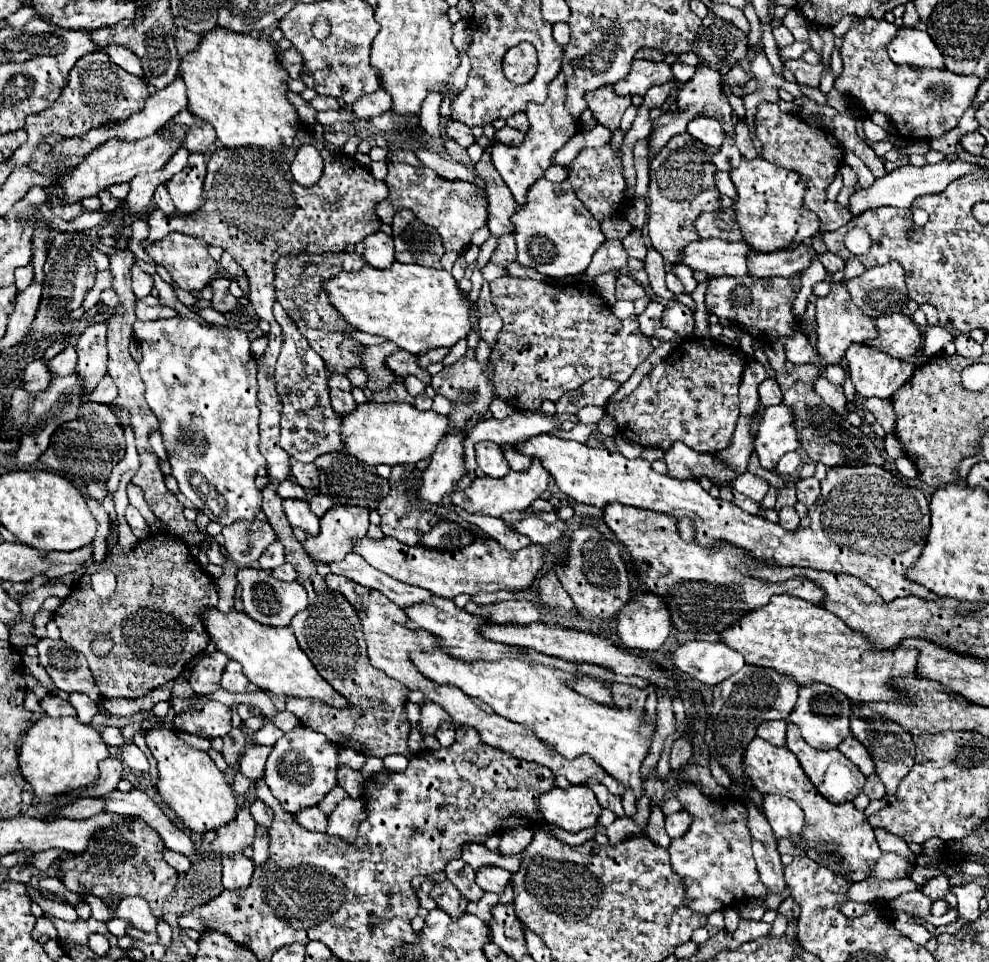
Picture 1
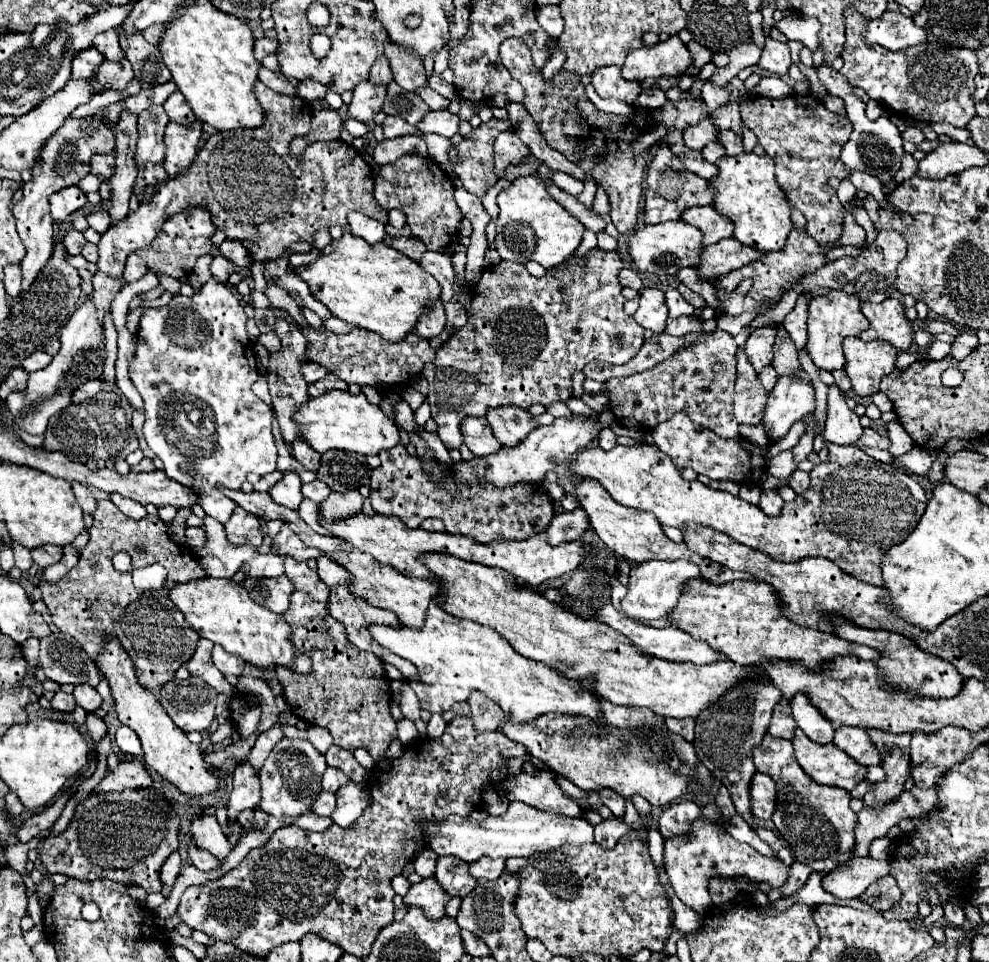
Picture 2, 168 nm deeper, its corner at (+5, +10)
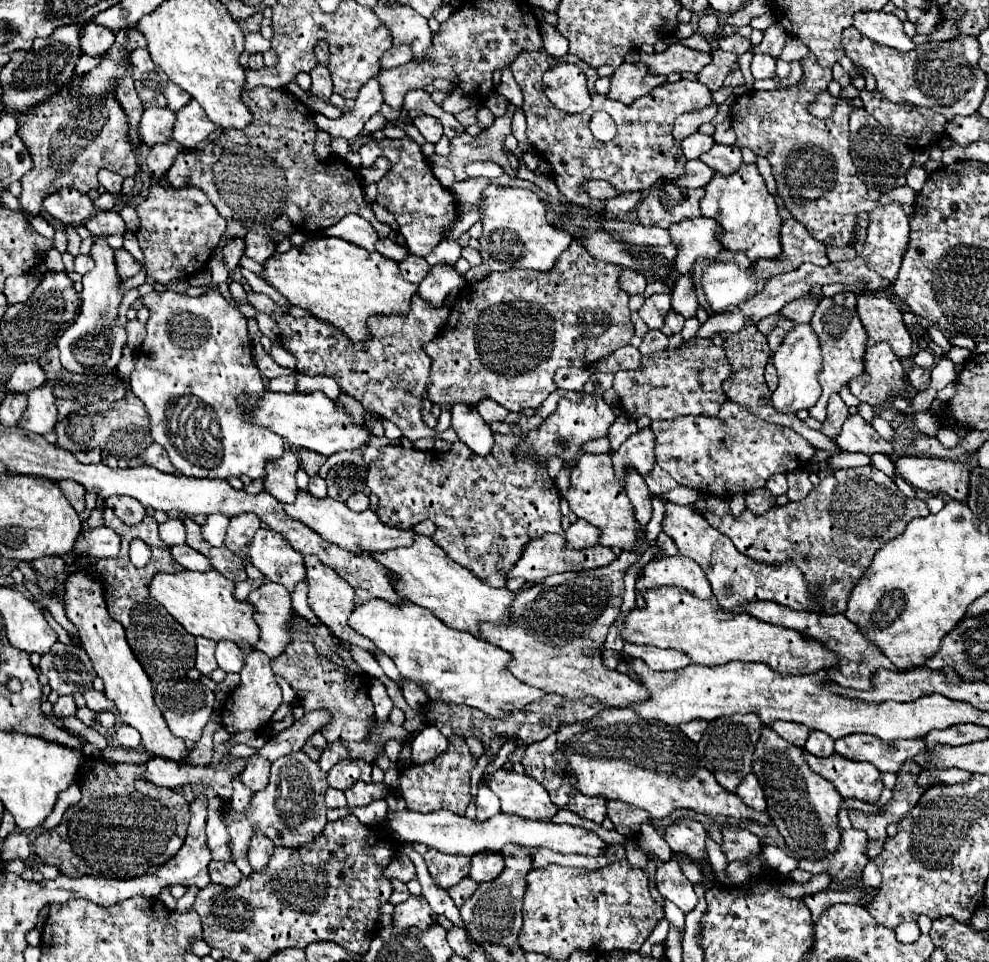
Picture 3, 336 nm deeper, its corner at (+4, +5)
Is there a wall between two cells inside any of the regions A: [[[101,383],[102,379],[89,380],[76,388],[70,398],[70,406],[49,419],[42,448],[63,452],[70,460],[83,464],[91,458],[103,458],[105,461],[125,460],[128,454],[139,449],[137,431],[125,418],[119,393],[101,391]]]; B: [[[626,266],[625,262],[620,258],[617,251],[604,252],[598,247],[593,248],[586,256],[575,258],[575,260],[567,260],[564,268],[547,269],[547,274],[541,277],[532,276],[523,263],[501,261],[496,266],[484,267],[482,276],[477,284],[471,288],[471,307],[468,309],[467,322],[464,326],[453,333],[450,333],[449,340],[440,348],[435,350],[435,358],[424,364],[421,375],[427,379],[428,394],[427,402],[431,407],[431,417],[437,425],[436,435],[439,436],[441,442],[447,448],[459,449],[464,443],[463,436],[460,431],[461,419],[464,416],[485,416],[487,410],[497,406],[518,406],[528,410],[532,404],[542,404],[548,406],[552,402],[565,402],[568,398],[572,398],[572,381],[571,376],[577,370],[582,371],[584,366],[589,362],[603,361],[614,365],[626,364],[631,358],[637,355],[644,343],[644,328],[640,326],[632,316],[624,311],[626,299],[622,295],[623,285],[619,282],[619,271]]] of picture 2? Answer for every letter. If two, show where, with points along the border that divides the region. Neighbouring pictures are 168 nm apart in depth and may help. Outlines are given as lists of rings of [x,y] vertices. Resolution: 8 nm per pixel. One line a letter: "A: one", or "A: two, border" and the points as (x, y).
A: two, border (100, 391), (84, 400), (71, 403)
B: one

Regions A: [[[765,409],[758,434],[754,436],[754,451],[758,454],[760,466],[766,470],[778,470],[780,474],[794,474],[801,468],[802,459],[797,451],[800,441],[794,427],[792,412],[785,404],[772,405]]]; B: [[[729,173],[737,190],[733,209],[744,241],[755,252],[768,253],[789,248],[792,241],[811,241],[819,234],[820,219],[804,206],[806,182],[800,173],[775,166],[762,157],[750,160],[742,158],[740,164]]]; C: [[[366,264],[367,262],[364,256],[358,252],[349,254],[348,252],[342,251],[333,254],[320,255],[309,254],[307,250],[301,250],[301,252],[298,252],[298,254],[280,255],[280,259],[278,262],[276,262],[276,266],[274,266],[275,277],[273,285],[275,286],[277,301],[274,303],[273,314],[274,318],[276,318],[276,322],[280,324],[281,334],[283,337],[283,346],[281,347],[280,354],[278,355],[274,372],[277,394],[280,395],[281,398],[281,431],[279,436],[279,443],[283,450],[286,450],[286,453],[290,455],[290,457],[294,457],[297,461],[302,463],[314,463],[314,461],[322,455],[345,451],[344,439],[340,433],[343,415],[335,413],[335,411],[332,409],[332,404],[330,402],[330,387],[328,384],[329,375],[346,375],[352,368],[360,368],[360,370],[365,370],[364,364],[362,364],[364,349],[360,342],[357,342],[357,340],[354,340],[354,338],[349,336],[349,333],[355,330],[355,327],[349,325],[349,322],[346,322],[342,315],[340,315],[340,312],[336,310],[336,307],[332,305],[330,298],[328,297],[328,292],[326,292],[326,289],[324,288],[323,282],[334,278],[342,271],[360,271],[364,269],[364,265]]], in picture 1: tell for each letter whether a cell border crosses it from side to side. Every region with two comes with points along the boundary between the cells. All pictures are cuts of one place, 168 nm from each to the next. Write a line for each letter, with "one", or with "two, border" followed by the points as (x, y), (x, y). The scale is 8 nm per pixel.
A: two, border (796, 451), (788, 451), (777, 462), (776, 469)
B: one
C: two, border (276, 301), (285, 310), (307, 344), (323, 361), (329, 374)

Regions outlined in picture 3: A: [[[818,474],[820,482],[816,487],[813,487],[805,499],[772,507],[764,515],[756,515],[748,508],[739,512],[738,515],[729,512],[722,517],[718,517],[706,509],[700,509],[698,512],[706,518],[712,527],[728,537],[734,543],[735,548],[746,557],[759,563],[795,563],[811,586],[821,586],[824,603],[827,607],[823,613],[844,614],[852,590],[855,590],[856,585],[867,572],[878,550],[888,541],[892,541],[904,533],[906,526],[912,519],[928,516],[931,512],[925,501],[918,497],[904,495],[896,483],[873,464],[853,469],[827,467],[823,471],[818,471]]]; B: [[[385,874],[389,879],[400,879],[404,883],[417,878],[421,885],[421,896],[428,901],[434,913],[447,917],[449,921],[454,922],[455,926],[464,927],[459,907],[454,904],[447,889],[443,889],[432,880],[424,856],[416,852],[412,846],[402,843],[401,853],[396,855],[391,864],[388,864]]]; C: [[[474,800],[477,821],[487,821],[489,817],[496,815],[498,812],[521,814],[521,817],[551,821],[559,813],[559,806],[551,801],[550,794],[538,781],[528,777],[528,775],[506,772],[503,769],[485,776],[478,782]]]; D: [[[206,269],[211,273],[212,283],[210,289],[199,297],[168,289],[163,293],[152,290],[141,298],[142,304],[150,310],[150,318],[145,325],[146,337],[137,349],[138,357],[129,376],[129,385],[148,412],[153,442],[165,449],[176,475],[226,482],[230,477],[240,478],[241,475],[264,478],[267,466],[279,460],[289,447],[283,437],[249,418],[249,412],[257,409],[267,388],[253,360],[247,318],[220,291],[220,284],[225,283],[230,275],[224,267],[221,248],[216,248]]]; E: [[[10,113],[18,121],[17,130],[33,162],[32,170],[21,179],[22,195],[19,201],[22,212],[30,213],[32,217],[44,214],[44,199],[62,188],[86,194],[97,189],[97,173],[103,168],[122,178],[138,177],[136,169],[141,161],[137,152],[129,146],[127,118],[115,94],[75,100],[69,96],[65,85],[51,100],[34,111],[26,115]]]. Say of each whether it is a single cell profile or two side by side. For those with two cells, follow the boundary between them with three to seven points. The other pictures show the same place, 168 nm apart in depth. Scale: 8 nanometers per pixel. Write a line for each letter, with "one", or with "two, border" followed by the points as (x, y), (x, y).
A: one
B: two, border (401, 853), (411, 861), (417, 877)
C: two, border (484, 779), (486, 785), (499, 799), (501, 811)
D: one
E: one

